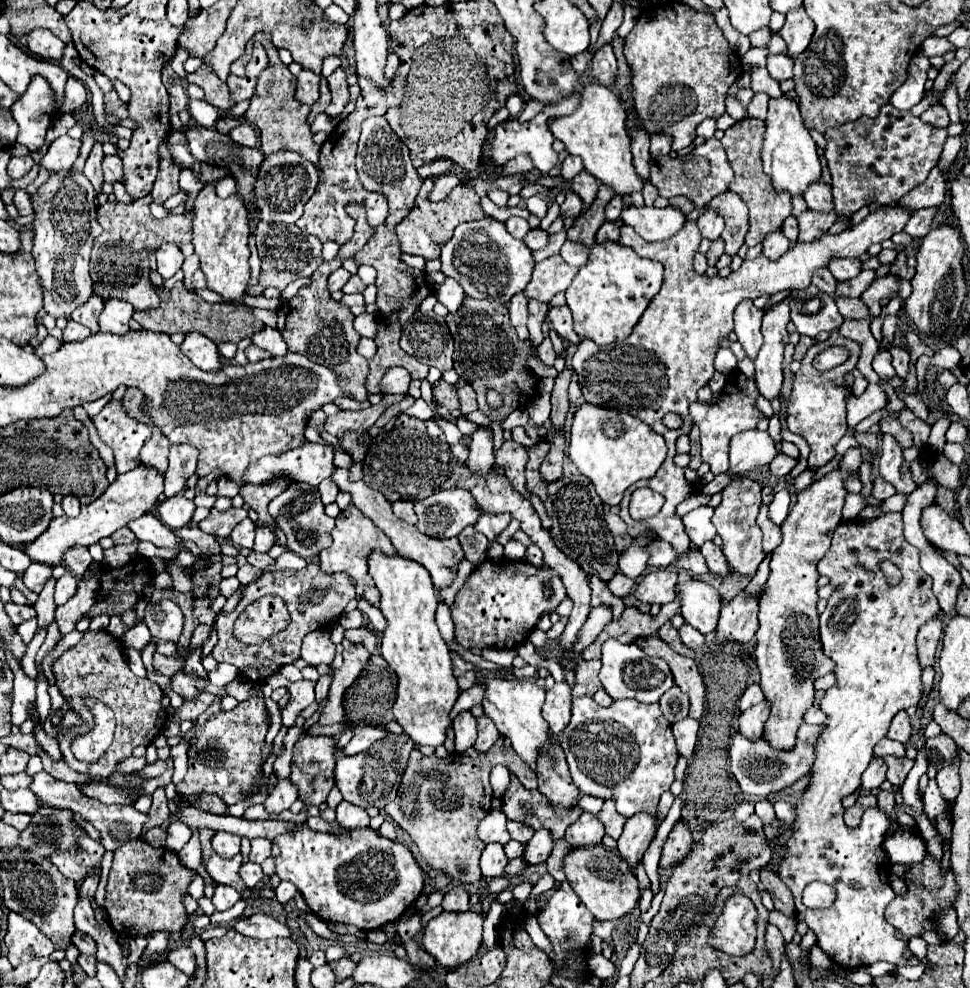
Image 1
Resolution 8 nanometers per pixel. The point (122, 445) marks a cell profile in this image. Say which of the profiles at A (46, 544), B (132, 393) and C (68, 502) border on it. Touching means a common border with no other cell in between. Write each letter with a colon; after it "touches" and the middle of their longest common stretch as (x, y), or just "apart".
A: touches (129, 470)
B: touches (127, 412)
C: apart

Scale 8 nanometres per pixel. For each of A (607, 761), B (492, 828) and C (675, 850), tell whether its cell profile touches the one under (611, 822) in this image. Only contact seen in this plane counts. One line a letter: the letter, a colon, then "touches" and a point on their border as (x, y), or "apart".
A: touches (615, 808)
B: apart
C: apart

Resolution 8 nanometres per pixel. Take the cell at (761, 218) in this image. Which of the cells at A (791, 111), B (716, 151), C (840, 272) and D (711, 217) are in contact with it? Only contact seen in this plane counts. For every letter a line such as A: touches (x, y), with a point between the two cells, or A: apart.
A: touches (762, 165)
B: touches (728, 162)
C: apart
D: apart

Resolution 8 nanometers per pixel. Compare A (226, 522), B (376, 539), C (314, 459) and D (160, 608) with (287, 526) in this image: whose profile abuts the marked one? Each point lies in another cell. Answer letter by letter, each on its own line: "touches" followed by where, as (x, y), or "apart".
A: apart
B: touches (330, 539)
C: touches (303, 482)
D: apart

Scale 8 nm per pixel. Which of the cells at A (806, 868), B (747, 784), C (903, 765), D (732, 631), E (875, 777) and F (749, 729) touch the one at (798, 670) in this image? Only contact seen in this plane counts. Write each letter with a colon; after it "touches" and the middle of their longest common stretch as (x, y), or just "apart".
A: touches (821, 644)
B: touches (780, 747)
C: apart
D: touches (757, 617)
E: apart
F: touches (768, 715)

